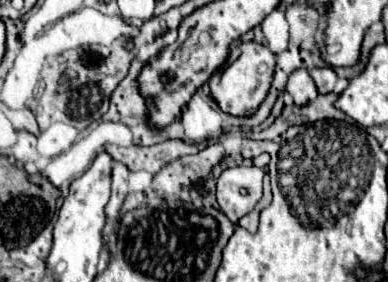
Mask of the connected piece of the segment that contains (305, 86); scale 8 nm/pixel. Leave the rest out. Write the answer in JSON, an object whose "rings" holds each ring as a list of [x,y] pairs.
{"rings":[[[299,68],[289,76],[287,92],[293,96],[295,104],[307,104],[307,102],[315,100],[319,94],[315,88],[315,82],[311,80],[311,76],[305,68]]]}

